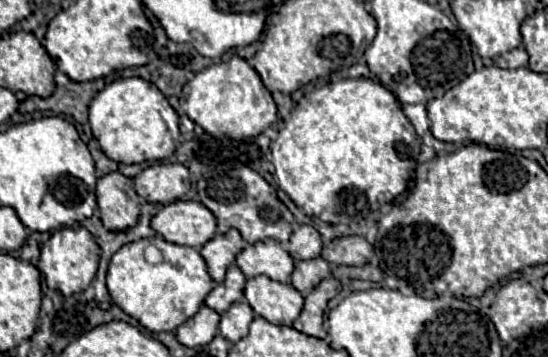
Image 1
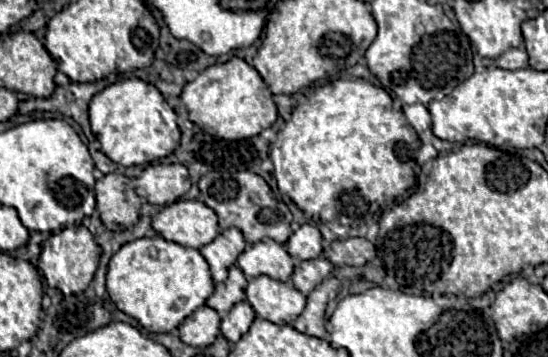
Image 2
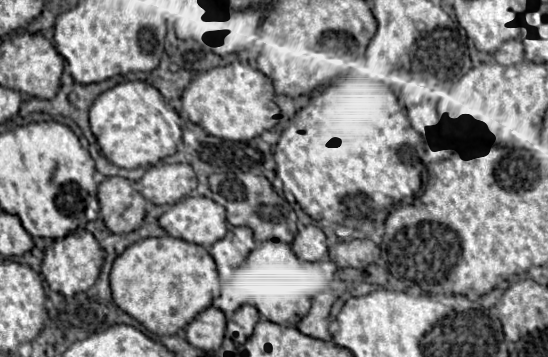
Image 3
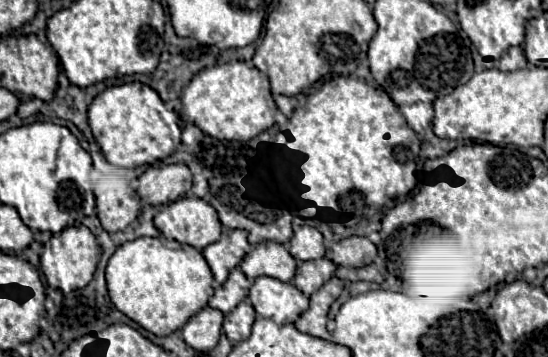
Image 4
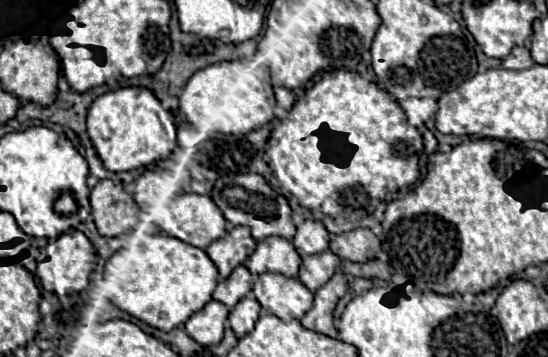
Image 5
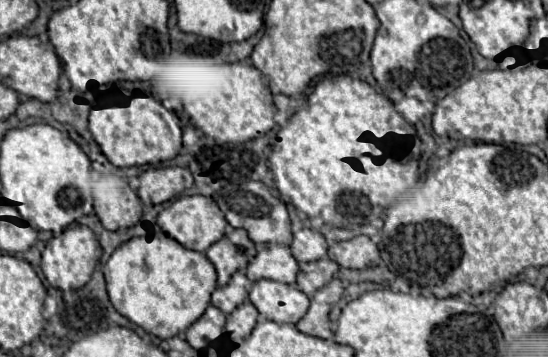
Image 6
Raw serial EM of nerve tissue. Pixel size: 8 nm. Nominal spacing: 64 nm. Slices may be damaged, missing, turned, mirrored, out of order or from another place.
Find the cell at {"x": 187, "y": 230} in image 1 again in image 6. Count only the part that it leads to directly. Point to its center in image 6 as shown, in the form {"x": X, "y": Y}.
{"x": 197, "y": 222}

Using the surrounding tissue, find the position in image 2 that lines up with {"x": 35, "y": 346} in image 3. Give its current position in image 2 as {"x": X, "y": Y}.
{"x": 34, "y": 345}

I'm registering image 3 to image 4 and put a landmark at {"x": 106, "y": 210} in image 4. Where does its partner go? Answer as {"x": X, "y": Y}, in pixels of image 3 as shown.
{"x": 110, "y": 213}

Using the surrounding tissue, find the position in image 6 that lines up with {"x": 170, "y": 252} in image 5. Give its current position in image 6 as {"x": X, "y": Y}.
{"x": 169, "y": 254}

